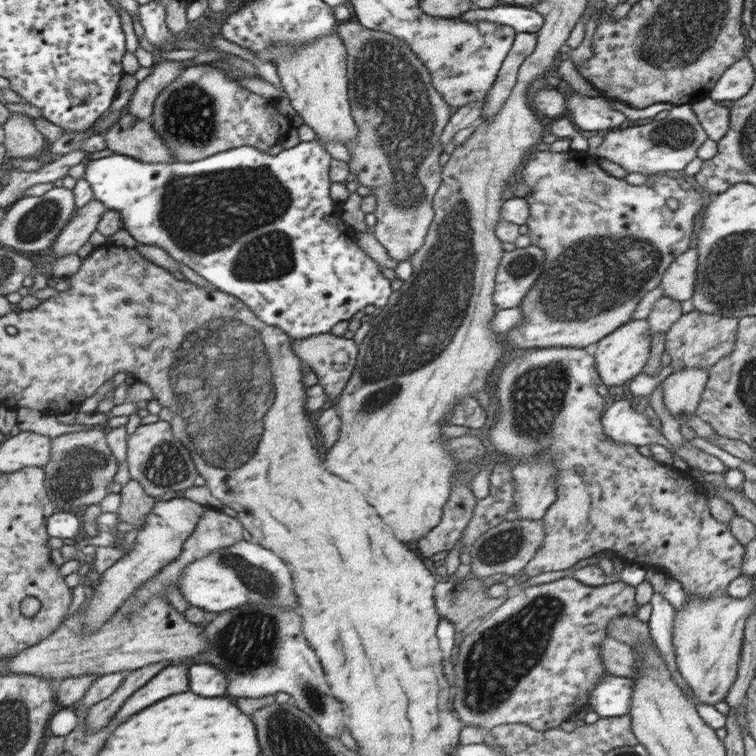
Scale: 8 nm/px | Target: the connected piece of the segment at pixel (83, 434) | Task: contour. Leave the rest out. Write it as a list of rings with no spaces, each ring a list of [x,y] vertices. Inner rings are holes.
[[[89,429],[85,431],[65,433],[53,439],[52,459],[44,466],[49,494],[59,506],[56,512],[69,512],[75,507],[75,500],[85,496],[93,490],[93,472],[99,468],[109,466],[117,460],[115,452],[111,450],[108,434],[101,430]]]

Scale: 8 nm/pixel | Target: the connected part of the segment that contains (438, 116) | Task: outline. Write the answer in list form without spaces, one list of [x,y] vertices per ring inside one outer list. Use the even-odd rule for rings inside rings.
[[[344,21],[338,27],[339,39],[347,42],[346,74],[351,74],[351,102],[355,102],[355,118],[359,118],[359,128],[354,142],[344,146],[349,153],[348,170],[356,175],[359,185],[370,188],[375,197],[376,207],[372,212],[375,224],[372,234],[385,248],[387,256],[399,262],[410,258],[424,243],[423,238],[433,220],[432,198],[439,186],[439,143],[441,130],[447,124],[449,108],[427,74],[426,66],[410,47],[395,36],[383,31],[368,30],[357,21]]]

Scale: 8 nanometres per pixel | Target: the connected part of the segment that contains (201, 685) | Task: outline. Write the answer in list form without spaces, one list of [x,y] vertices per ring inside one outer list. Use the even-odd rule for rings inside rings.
[[[195,663],[188,667],[189,670],[189,682],[191,682],[191,692],[203,696],[219,696],[225,692],[225,672],[219,672],[215,666],[210,663]]]

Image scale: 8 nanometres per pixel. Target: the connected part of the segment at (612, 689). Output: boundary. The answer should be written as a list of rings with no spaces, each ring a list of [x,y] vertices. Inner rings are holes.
[[[603,673],[601,679],[587,693],[587,706],[600,718],[627,715],[631,708],[631,678]]]

